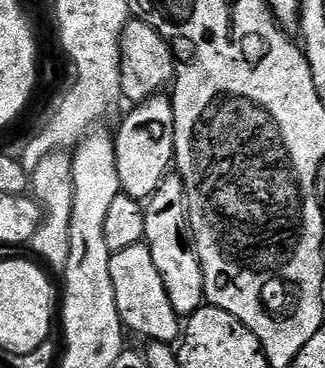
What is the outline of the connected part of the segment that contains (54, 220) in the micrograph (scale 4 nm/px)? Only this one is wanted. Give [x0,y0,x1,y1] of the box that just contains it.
[30,151,74,270]

